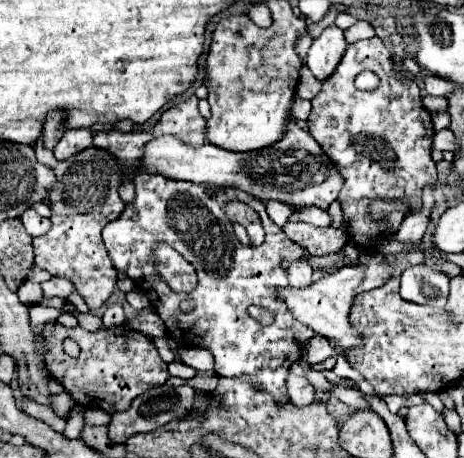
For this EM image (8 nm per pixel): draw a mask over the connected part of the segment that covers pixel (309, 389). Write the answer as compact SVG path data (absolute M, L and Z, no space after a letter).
M291 375L289 377L289 395L291 395L291 403L297 407L309 405L313 403L313 395L315 395L315 387L301 375Z

